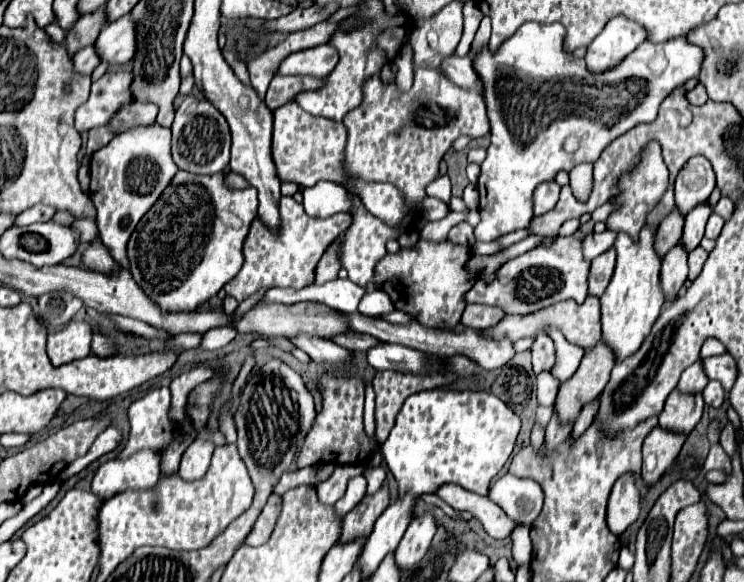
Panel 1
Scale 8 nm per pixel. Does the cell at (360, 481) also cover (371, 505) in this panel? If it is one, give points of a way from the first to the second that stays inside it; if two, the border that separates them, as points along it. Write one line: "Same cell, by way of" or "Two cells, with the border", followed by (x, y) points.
Two cells, with the border (341, 519), (344, 519), (348, 512), (354, 510), (354, 508), (362, 501), (362, 498), (364, 498), (364, 496), (366, 495)

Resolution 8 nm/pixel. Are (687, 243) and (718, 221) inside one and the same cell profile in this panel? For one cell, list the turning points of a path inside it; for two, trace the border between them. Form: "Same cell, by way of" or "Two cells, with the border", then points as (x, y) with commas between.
Two cells, with the border (705, 237), (706, 222), (708, 221), (710, 214), (713, 213)

